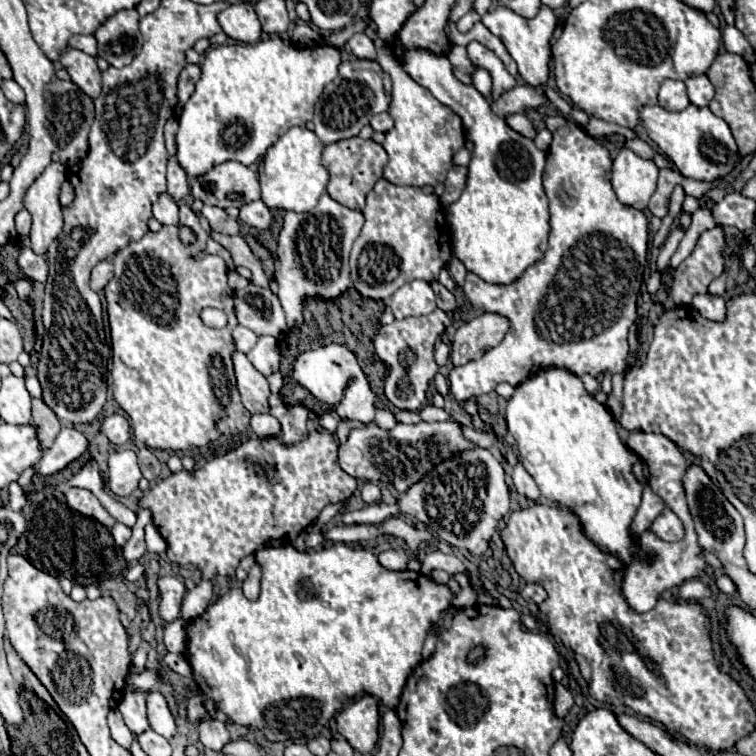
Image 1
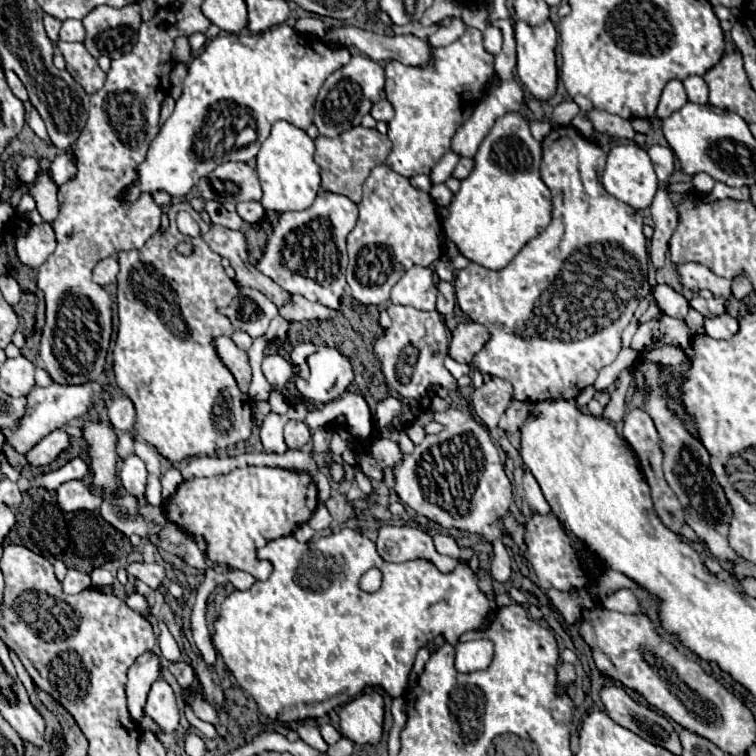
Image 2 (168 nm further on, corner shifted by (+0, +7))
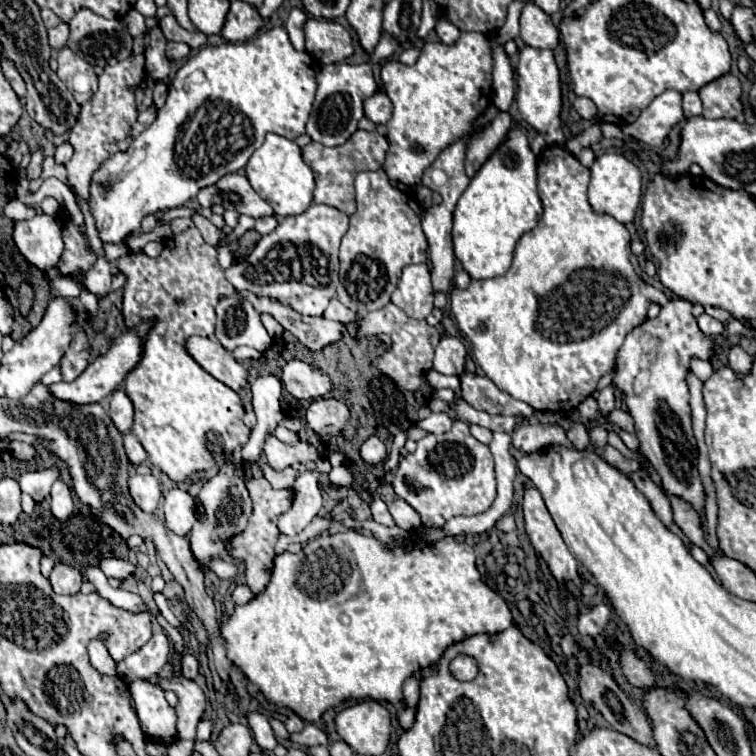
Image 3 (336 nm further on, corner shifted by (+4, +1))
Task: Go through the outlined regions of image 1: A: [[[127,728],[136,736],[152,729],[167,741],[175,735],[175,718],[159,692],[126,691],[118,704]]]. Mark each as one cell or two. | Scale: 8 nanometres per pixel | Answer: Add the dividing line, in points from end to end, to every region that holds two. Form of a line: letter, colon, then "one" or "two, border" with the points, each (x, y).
A: two, border (147, 693), (145, 696), (145, 711), (150, 728)

